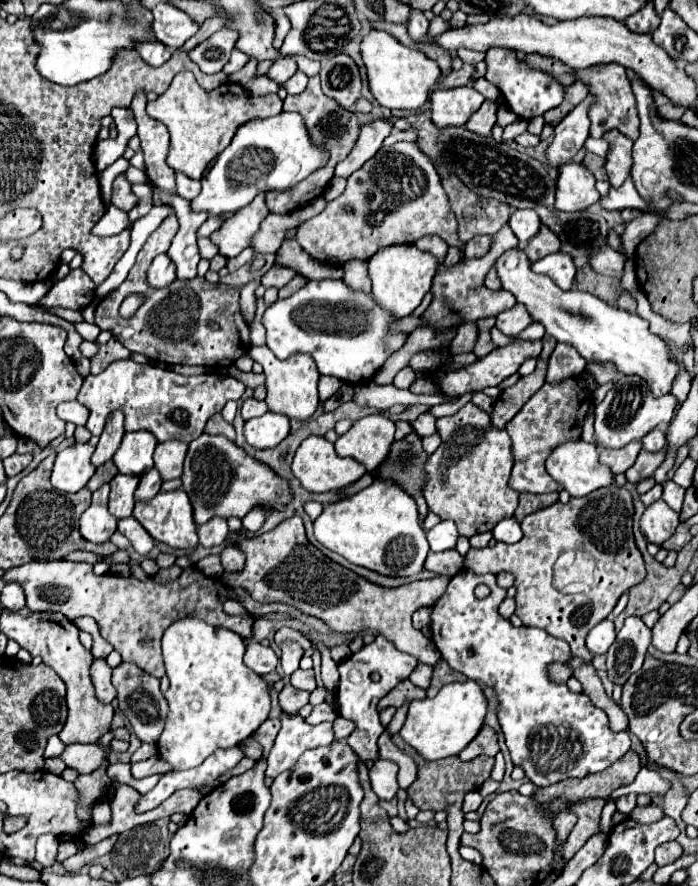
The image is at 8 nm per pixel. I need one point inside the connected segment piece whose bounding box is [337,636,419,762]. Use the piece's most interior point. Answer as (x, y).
(366, 677)

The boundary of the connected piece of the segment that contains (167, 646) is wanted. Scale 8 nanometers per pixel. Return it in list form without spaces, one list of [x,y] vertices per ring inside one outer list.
[[[185,616],[163,632],[161,650],[171,686],[163,694],[169,714],[157,740],[157,750],[173,770],[195,768],[211,752],[237,746],[267,720],[271,710],[269,684],[243,664],[245,642],[233,630]]]

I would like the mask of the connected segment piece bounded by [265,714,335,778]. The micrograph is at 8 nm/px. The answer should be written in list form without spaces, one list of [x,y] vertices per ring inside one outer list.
[[[281,714],[281,730],[268,755],[265,775],[275,778],[283,770],[291,768],[305,750],[329,746],[335,739],[332,724],[333,722],[323,722],[311,726],[299,716]]]

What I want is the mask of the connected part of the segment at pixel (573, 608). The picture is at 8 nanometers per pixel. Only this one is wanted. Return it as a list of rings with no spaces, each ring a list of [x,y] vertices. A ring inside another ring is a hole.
[[[607,486],[591,492],[587,498],[571,498],[567,504],[553,504],[539,512],[527,514],[521,522],[523,538],[517,544],[497,542],[493,548],[469,550],[465,566],[475,574],[487,572],[511,572],[515,576],[515,614],[525,626],[545,630],[553,638],[567,640],[571,654],[591,662],[591,652],[585,646],[589,630],[605,620],[615,608],[621,594],[629,592],[631,586],[645,580],[645,564],[641,552],[633,540],[633,502],[631,494],[619,486]],[[567,550],[587,550],[595,562],[595,580],[579,594],[563,594],[553,588],[553,564],[559,554]]]

